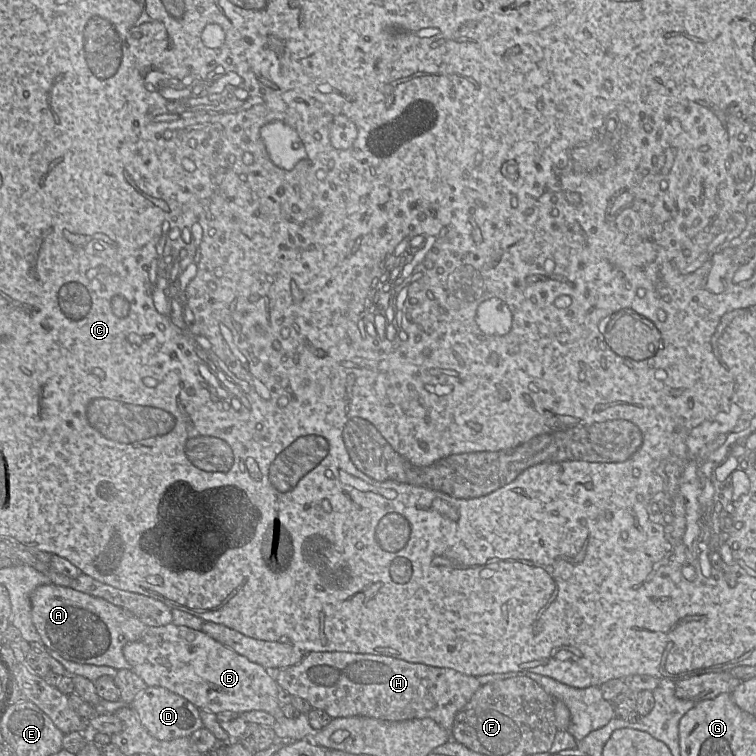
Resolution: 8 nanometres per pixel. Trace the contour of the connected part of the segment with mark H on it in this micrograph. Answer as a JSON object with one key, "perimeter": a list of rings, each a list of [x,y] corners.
{"perimeter":[[[337,651],[307,653],[300,663],[275,671],[274,678],[281,689],[307,700],[312,708],[325,711],[332,719],[352,716],[384,721],[431,718],[447,731],[451,731],[456,714],[481,686],[477,677],[451,668],[412,663],[382,655]]]}

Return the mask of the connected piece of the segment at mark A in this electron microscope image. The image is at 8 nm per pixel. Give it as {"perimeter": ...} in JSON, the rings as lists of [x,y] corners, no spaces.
{"perimeter":[[[53,583],[38,586],[32,592],[30,602],[33,624],[46,649],[81,665],[129,669],[123,647],[139,640],[148,628],[130,612],[103,598]]]}

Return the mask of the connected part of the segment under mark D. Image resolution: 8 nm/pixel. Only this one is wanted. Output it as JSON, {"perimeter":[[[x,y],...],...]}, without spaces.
{"perimeter":[[[147,687],[129,706],[136,712],[147,732],[158,740],[171,741],[178,738],[189,738],[203,727],[200,710],[184,697],[166,688]]]}

